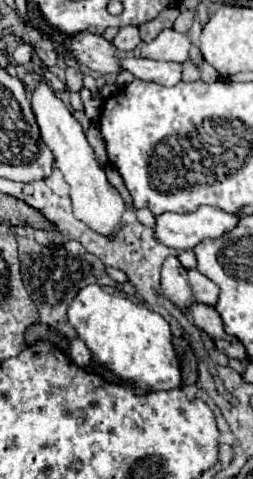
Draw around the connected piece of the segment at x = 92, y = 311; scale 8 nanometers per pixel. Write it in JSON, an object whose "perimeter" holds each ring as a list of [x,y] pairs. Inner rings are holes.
{"perimeter":[[[98,284],[84,286],[68,306],[68,322],[76,336],[88,346],[92,366],[106,368],[120,380],[132,382],[136,394],[182,386],[180,364],[172,346],[168,322],[160,314],[148,310],[136,296]]]}

